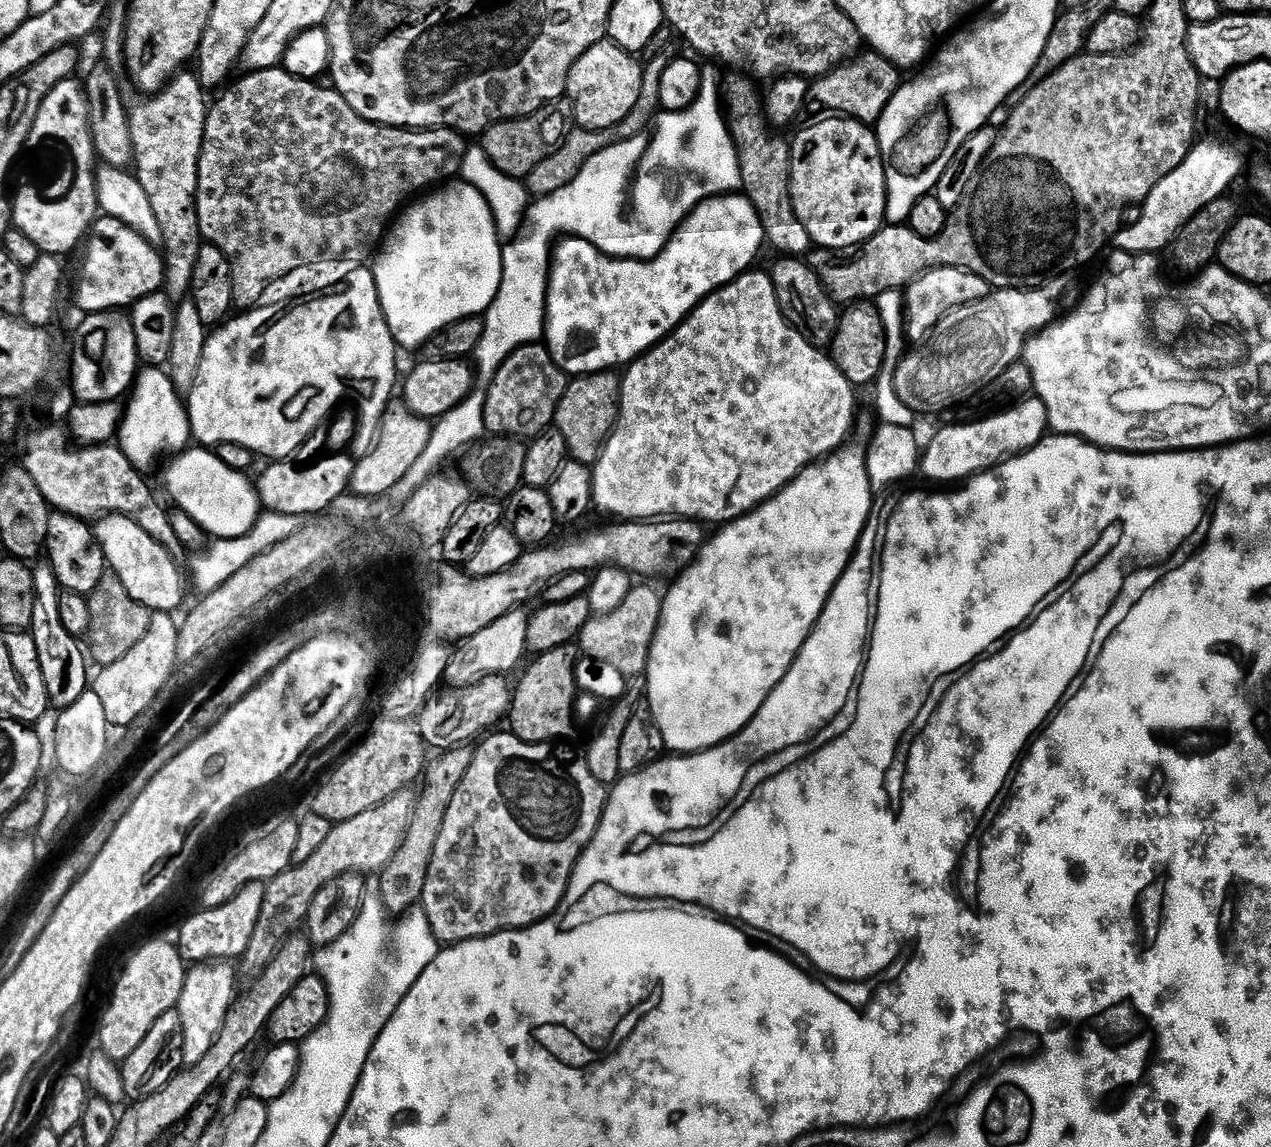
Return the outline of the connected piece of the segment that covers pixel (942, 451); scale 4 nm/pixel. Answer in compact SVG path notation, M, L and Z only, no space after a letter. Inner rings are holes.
M1024 398L1013 404L1016 404L1013 408L1008 408L997 416L988 416L973 424L952 424L949 428L942 429L929 442L928 449L923 449L922 476L924 472L926 479L940 483L937 485L952 486L957 482L967 481L977 472L995 468L1009 456L1018 456L1039 444L1049 431L1048 415L1043 402L1038 398Z

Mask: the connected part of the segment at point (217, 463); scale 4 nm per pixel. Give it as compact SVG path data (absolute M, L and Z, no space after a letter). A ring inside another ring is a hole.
M192 446L179 453L169 463L173 464L168 468L168 492L176 503L175 507L192 518L209 537L216 540L242 538L255 526L262 515L260 493L254 487L253 481L251 484L242 473L235 472L228 464L223 464L212 452L215 451L204 446Z

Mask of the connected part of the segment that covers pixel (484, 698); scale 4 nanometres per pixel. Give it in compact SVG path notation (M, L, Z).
M486 675L461 688L444 686L437 696L429 695L418 712L418 731L425 745L429 749L447 750L459 748L483 737L493 727L491 724L495 720L503 721L511 709L512 692L506 681L508 680L503 675Z

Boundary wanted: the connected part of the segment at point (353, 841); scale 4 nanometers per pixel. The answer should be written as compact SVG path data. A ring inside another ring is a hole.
M405 790L374 810L358 814L358 818L339 821L330 830L326 842L322 842L322 846L318 846L318 850L314 850L306 862L293 864L273 880L267 881L262 914L258 914L258 926L254 926L254 938L250 938L250 946L244 951L242 963L253 970L264 968L277 948L299 929L296 927L299 924L301 927L307 921L310 906L326 882L347 872L376 874L384 869L404 841L413 807L413 793Z

